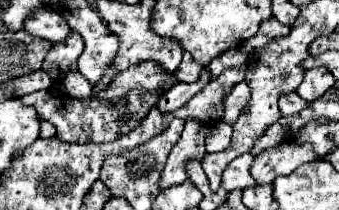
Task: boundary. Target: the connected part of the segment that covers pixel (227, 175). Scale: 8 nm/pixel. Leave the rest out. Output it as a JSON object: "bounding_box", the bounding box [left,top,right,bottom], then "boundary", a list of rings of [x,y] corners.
{"bounding_box":[223,154,257,192],"boundary":[[[243,154],[241,158],[233,160],[225,172],[223,172],[223,188],[227,192],[233,192],[233,190],[245,190],[249,186],[255,186],[257,182],[253,180],[251,176],[251,164],[253,164],[253,156],[251,154]]]}

